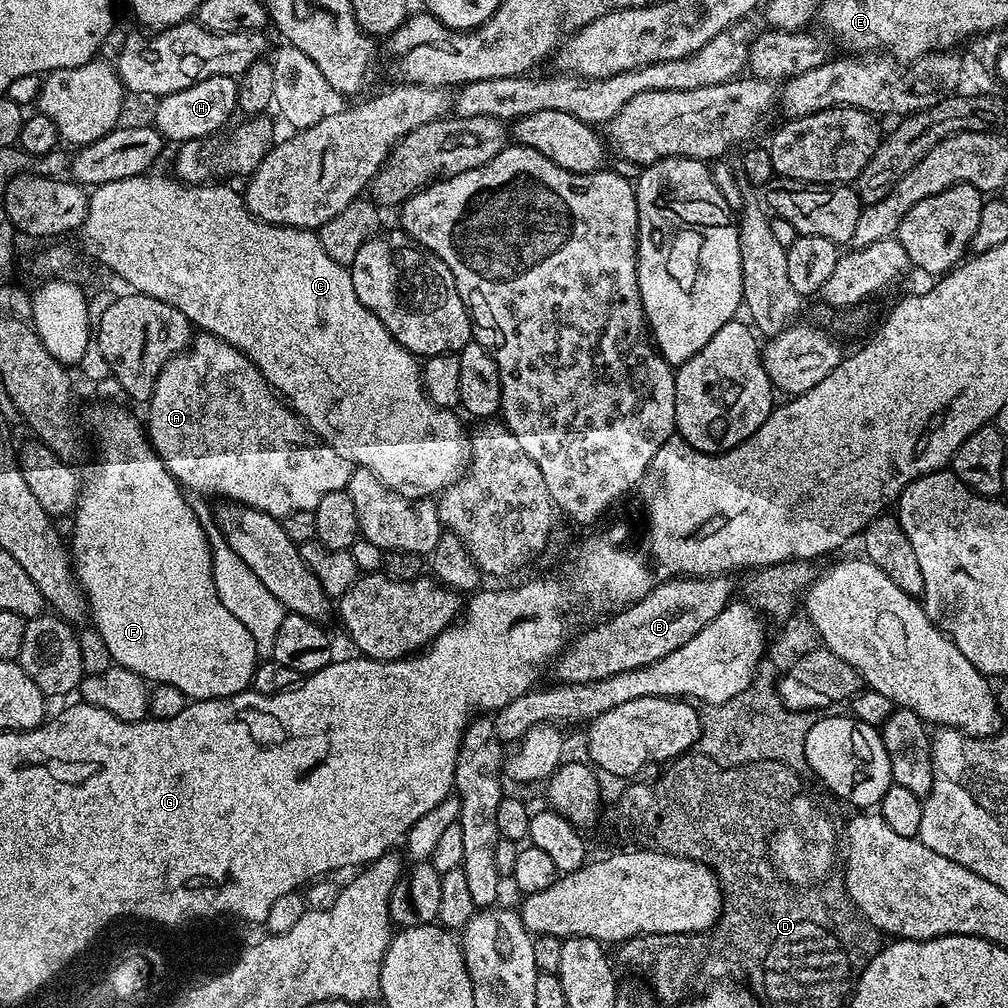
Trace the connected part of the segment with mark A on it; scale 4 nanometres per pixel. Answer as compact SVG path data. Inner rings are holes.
M209 332L193 335L191 344L174 358L170 358L170 362L166 362L166 366L162 366L162 374L158 374L158 378L154 382L154 390L152 397L147 402L146 411L148 411L146 435L152 449L159 454L160 461L166 466L171 476L175 477L177 483L187 489L189 493L199 494L205 498L220 496L216 498L245 504L254 510L262 510L266 514L282 518L286 514L294 514L294 510L315 510L318 502L322 502L322 498L326 498L326 494L343 492L350 482L353 465L349 464L346 458L342 458L342 454L338 454L338 450L334 450L319 436L312 433L311 428L284 403L277 393L272 391L264 375L254 366L254 362L250 362L250 358L246 354L242 354L237 348L230 346L222 338L212 336Z

